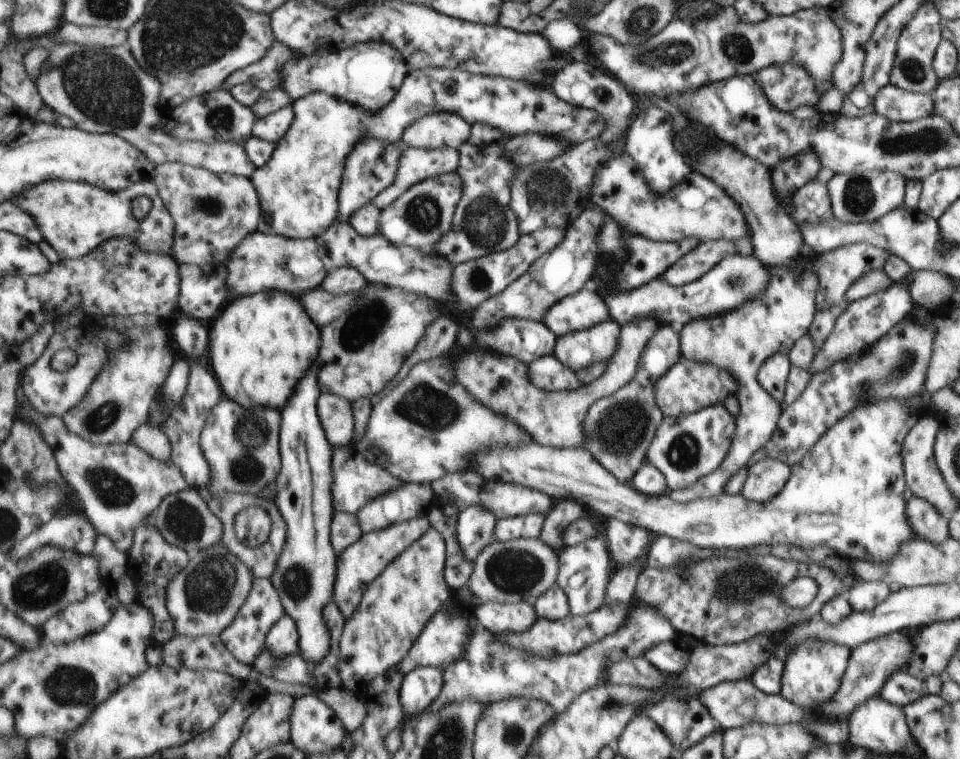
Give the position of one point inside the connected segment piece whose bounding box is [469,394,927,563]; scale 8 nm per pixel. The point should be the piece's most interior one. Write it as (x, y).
(845, 493)

